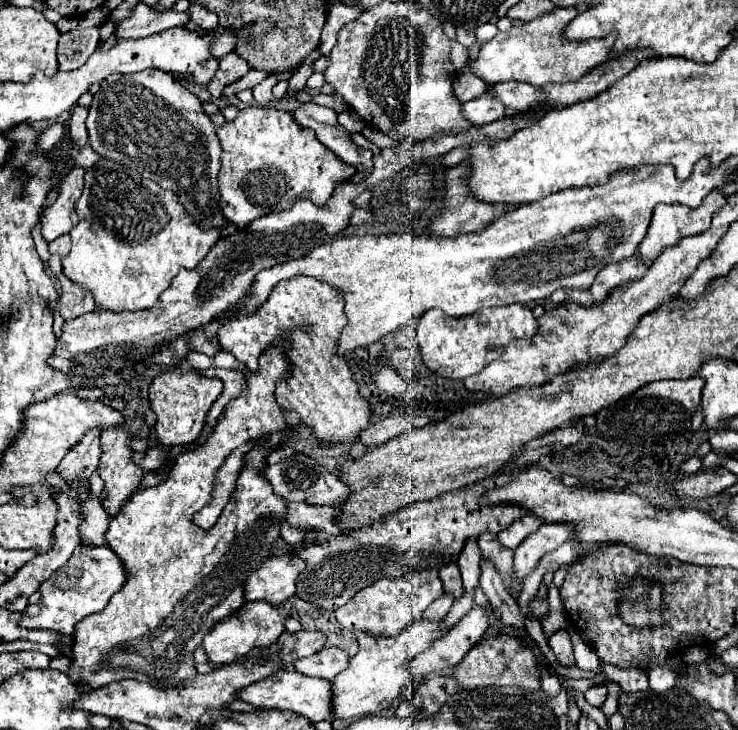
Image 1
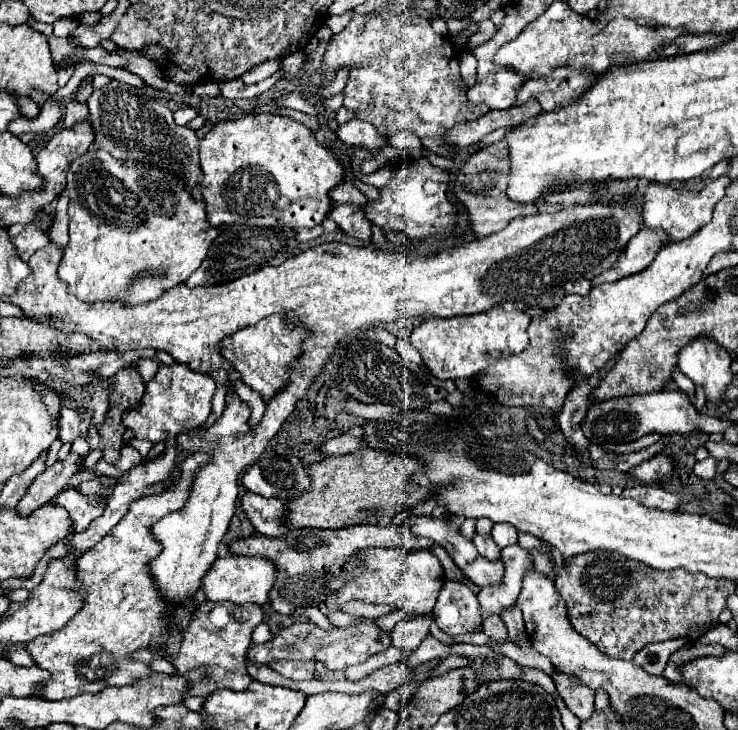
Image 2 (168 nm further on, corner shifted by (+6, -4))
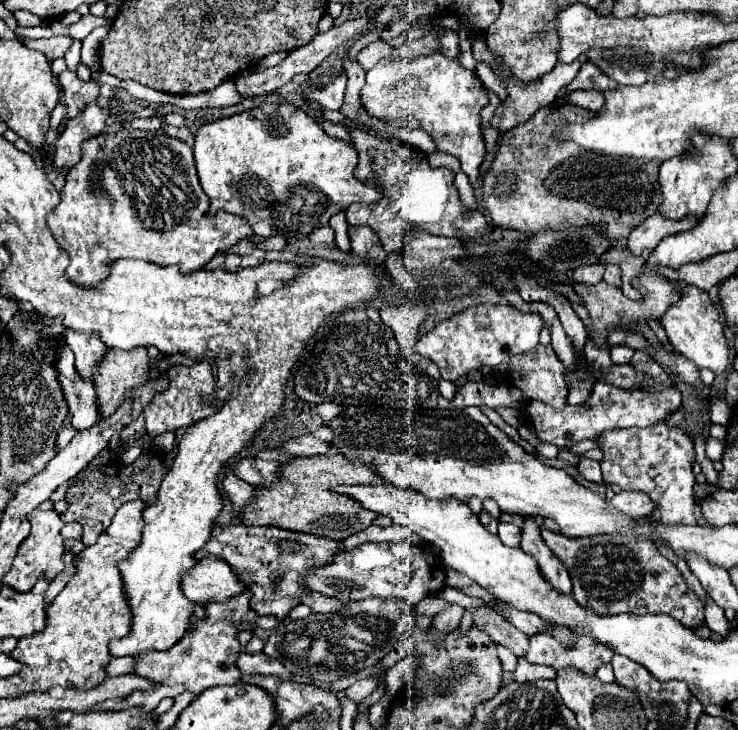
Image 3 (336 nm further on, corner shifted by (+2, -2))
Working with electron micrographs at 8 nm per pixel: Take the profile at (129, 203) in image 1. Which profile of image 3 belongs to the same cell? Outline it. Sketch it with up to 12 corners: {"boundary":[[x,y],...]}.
{"boundary":[[157,129],[81,147],[47,217],[69,281],[121,257],[195,271],[253,237]]}

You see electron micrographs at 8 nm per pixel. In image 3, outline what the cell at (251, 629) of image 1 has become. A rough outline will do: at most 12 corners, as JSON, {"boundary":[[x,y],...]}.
{"boundary":[[251,591],[205,605],[171,651],[135,655],[135,675],[159,683],[95,711],[141,707],[165,697],[235,685],[241,653],[235,623]]}

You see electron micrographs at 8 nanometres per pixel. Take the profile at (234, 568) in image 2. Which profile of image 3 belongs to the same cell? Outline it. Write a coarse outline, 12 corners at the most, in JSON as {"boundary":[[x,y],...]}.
{"boundary":[[203,557],[183,575],[193,603],[225,601],[245,591],[233,569]]}

